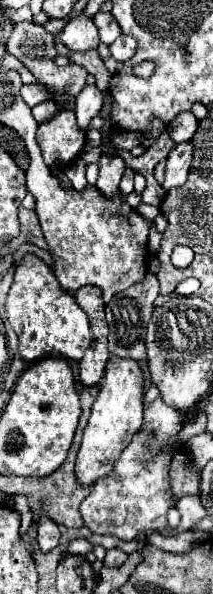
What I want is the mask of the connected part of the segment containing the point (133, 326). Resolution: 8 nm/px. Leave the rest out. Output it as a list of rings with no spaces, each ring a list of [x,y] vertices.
[[[148,272],[144,276],[144,280],[140,280],[138,284],[122,290],[120,294],[116,294],[116,298],[112,298],[112,302],[108,302],[106,320],[108,320],[108,326],[110,326],[108,346],[110,346],[112,354],[136,358],[140,364],[146,364],[144,338],[146,338],[146,326],[148,326],[150,316],[154,312],[156,296],[158,296],[158,282],[156,282],[156,276],[152,272]]]

